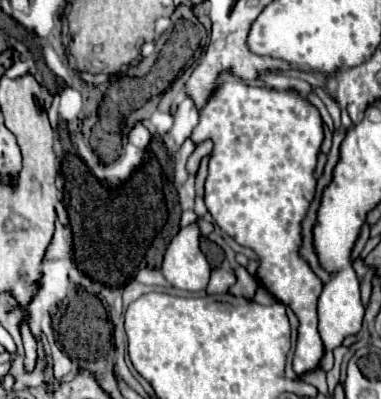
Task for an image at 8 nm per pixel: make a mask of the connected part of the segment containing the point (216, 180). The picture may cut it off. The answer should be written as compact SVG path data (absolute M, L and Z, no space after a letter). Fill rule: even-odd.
M224 74L218 82L218 90L214 92L212 100L200 110L200 124L194 128L192 132L192 140L214 140L214 152L212 152L212 158L210 158L210 164L208 164L208 178L206 178L206 208L208 212L212 214L214 222L228 234L232 236L238 244L246 246L246 248L252 248L258 256L260 256L260 270L258 270L258 280L286 306L292 308L292 312L298 316L300 320L300 326L298 326L298 340L296 340L296 352L294 352L294 372L296 374L304 374L308 370L314 370L318 366L318 360L322 358L322 352L324 352L324 346L322 346L322 340L318 336L318 330L316 330L316 324L318 324L318 318L316 318L316 302L318 302L318 296L322 292L322 284L320 280L316 278L316 274L310 270L310 266L298 256L298 244L300 244L300 222L308 210L308 204L314 196L314 188L316 188L316 180L314 180L314 168L316 168L316 156L318 156L318 150L320 150L320 144L324 140L324 132L322 132L322 118L320 114L310 106L310 102L298 94L292 94L292 92L272 92L268 88L252 88L252 86L246 86L240 78L234 78L230 74Z

